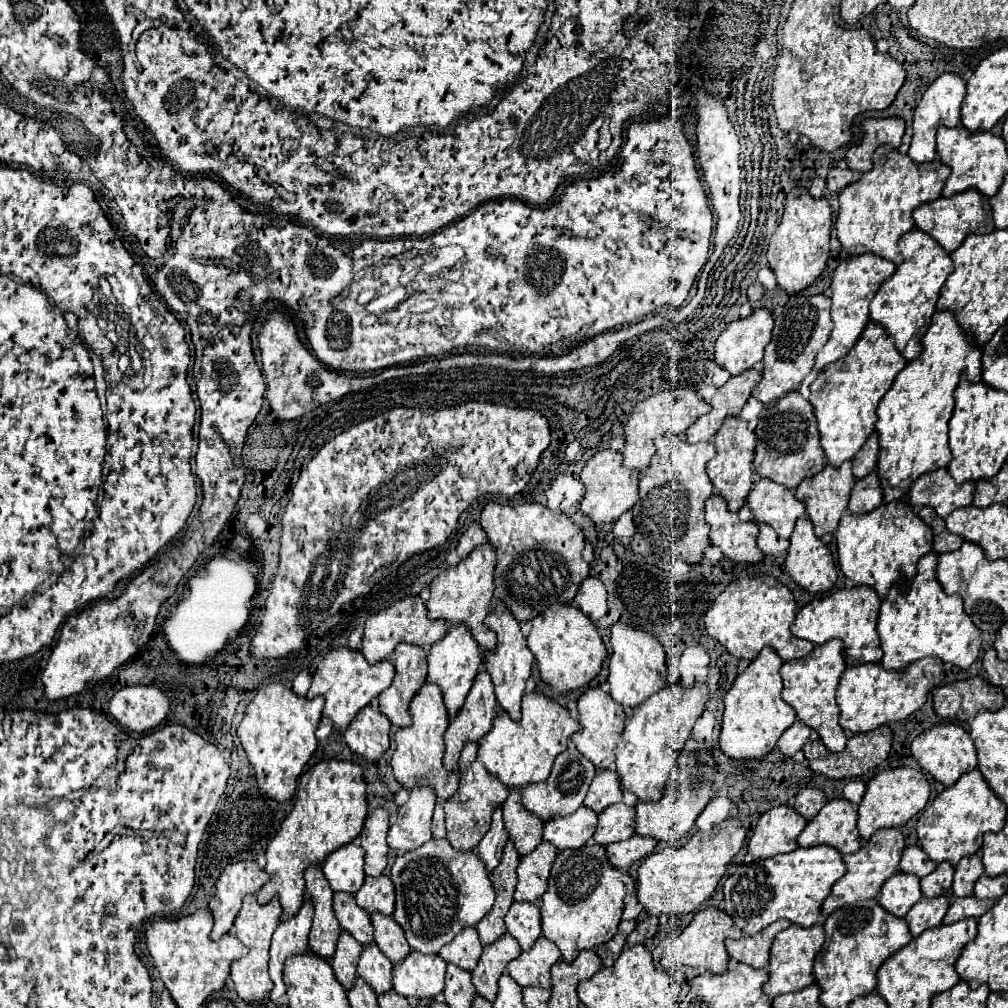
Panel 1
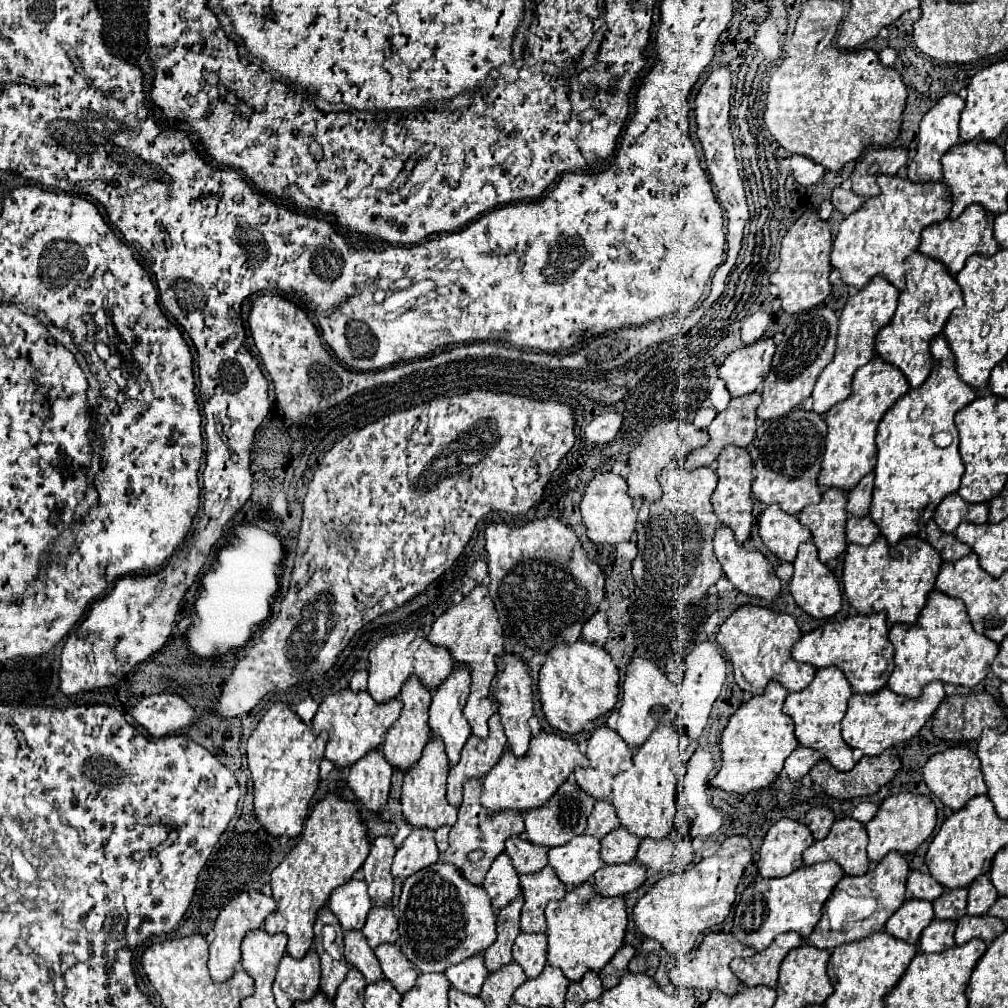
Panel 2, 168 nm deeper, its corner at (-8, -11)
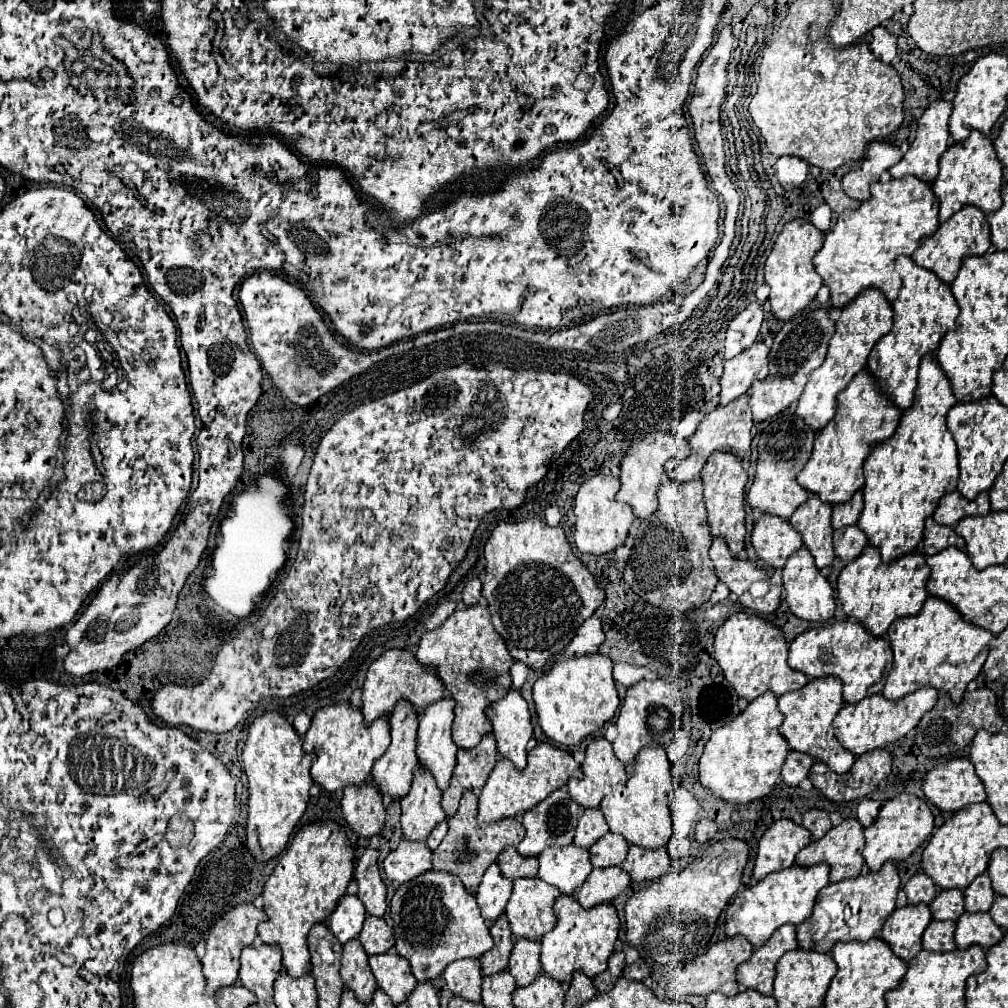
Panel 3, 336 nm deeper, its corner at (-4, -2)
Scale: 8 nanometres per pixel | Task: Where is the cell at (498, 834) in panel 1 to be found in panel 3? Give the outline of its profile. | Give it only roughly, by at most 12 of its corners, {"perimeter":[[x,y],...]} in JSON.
{"perimeter":[[498,863],[486,869],[476,893],[482,917],[498,919],[514,883]]}

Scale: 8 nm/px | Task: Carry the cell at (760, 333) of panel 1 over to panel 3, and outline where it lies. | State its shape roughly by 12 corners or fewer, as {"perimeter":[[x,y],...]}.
{"perimeter":[[762,341],[724,361],[720,405],[768,377]]}

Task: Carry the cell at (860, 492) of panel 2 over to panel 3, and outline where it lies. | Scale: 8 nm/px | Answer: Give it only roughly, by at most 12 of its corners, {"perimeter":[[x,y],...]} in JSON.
{"perimeter":[[862,489],[834,505],[832,527],[854,525],[860,517]]}

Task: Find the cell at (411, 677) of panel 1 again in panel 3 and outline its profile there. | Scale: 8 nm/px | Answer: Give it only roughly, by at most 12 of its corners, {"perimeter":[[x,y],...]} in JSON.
{"perimeter":[[398,701],[392,743],[374,763],[382,793],[402,799],[418,765],[418,713]]}

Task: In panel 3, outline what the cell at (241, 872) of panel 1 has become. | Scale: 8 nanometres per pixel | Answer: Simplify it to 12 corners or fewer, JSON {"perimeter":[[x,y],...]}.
{"perimeter":[[252,903],[230,909],[202,957],[208,989],[232,985],[240,951],[266,919]]}

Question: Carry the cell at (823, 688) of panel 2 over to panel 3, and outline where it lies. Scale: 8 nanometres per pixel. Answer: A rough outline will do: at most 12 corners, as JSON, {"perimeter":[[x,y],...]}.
{"perimeter":[[838,677],[780,695],[790,749],[846,773],[854,755],[834,737]]}

